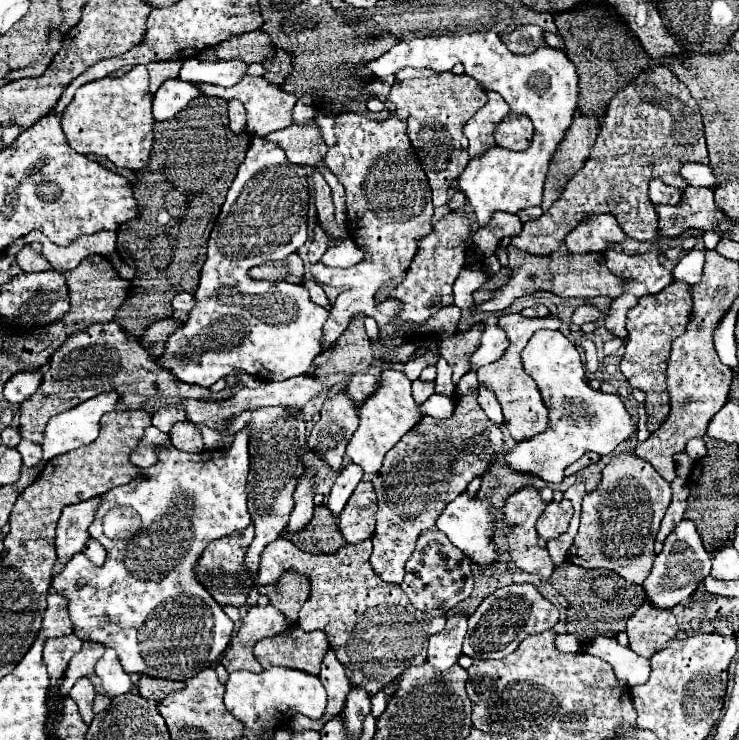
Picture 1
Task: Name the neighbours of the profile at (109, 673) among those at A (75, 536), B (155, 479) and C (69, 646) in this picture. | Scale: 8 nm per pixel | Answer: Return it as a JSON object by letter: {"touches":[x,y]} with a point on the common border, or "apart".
{"A":"apart","B":{"touches":[119,659]},"C":"apart"}

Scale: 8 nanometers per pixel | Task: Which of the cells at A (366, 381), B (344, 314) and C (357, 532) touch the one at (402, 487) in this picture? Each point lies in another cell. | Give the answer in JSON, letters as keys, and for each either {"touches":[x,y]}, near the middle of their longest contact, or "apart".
{"A":"apart","B":"apart","C":{"touches":[377,508]}}

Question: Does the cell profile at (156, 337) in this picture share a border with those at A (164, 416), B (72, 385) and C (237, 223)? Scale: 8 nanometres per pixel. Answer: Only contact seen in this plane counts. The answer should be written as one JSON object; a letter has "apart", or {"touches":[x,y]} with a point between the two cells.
{"A":"apart","B":{"touches":[147,349]},"C":{"touches":[172,333]}}

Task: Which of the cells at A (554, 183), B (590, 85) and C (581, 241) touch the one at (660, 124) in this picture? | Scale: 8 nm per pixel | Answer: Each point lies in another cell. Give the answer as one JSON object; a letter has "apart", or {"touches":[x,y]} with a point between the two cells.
{"A":{"touches":[579,170]},"B":{"touches":[623,88]},"C":{"touches":[597,214]}}

